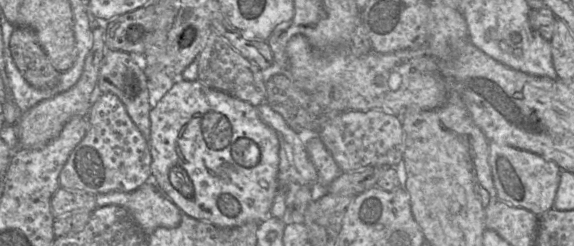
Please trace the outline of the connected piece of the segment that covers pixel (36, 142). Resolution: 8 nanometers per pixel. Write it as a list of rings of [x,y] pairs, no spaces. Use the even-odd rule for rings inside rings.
[[[100,26],[92,30],[93,42],[85,59],[83,72],[77,83],[69,90],[54,97],[42,100],[26,112],[16,124],[19,147],[24,149],[41,149],[57,138],[64,126],[74,117],[87,117],[92,105],[100,96],[97,90],[99,68],[105,55],[104,30]]]

